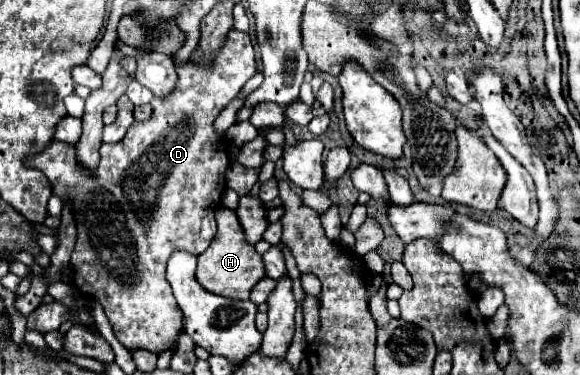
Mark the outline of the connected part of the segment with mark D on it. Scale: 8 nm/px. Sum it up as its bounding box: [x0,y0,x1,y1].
[27,30,257,354]

